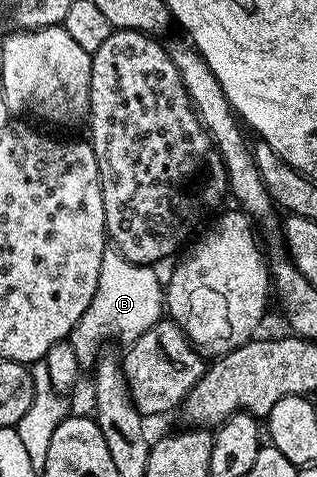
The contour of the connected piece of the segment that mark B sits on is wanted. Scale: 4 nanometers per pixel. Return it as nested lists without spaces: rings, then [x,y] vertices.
[[[106,248],[99,267],[99,283],[95,295],[67,338],[74,347],[81,367],[96,365],[102,352],[101,344],[108,337],[113,341],[131,343],[139,339],[139,335],[151,331],[151,327],[155,327],[155,323],[162,320],[166,312],[166,290],[163,288],[163,277],[157,271],[152,265],[131,263],[131,259],[127,259],[115,248]]]

